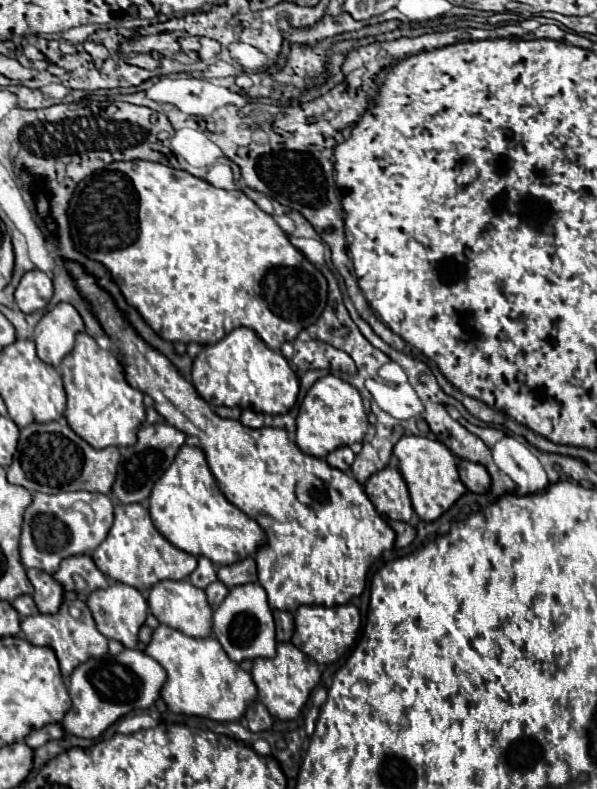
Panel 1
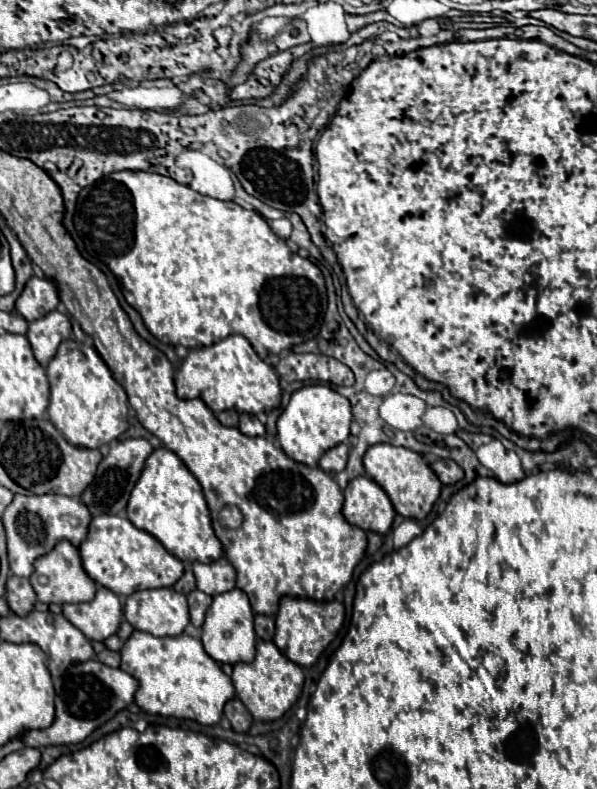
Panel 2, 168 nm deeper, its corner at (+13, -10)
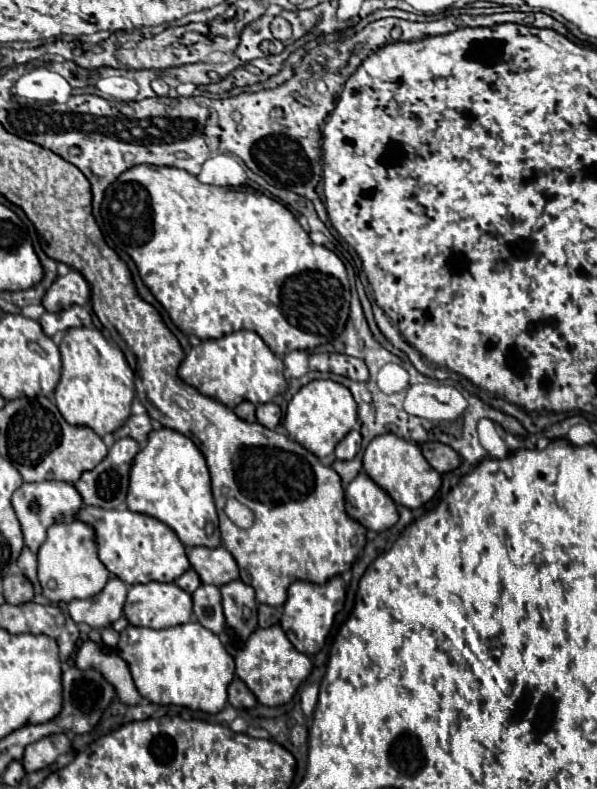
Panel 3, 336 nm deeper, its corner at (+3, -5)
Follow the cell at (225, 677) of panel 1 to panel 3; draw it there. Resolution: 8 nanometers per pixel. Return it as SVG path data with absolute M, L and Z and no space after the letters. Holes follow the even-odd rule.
M187 622L181 626L163 628L163 630L129 626L121 632L121 640L115 652L127 662L139 694L153 704L175 704L175 706L185 706L185 708L201 710L209 714L221 712L227 704L227 688L235 676L233 656L225 650L219 636L203 628L199 622Z

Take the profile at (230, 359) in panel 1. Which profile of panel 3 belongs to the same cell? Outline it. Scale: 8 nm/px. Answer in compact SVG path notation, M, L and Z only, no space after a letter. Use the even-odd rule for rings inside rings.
M239 330L217 340L205 340L195 346L185 356L179 368L179 378L197 388L201 394L207 394L209 398L225 404L227 408L235 408L243 400L261 404L271 402L275 396L283 394L287 388L283 370L283 360L275 356L255 332Z

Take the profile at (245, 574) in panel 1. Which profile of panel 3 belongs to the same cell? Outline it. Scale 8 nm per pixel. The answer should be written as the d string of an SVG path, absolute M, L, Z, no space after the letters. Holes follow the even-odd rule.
M197 546L197 548L191 548L187 556L203 584L223 586L227 582L239 580L239 566L231 556L231 552L227 552L223 546L213 550Z

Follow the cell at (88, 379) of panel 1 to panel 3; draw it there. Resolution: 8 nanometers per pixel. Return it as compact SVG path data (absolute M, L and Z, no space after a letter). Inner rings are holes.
M71 328L67 330L67 334L63 334L59 352L63 360L63 370L61 370L61 380L55 388L55 404L63 414L63 418L73 426L87 426L99 436L119 430L131 416L131 402L135 398L135 384L133 384L135 376L119 346L107 342L97 328Z

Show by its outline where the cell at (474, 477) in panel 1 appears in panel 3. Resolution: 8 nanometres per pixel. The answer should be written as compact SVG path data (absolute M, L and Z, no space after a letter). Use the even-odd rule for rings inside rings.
M439 442L423 444L423 456L439 474L447 474L447 472L459 468L459 464L461 464L459 454L451 446L445 446Z

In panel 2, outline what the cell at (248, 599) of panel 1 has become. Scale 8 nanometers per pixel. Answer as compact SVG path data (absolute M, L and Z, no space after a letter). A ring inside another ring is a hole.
M233 589L221 595L213 597L213 603L207 609L207 617L203 623L203 635L201 635L205 651L217 661L217 663L241 663L251 661L255 657L255 631L253 631L253 609L249 605L247 595L241 589Z

